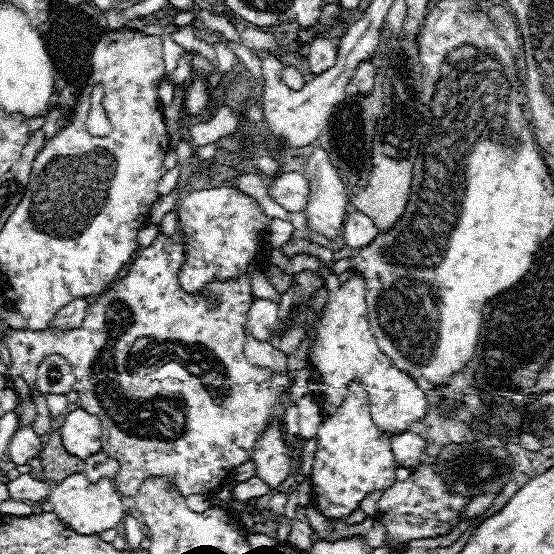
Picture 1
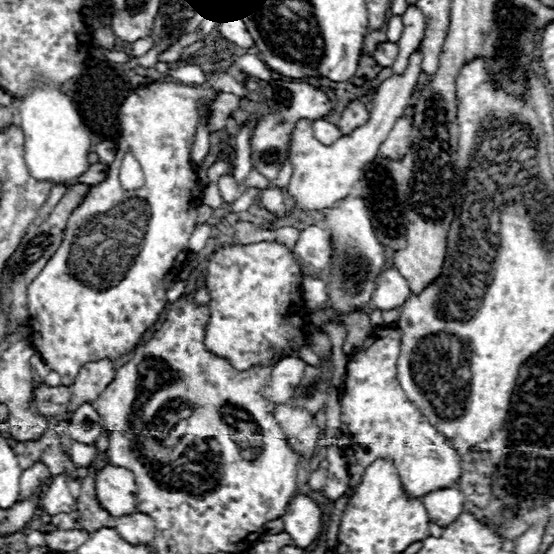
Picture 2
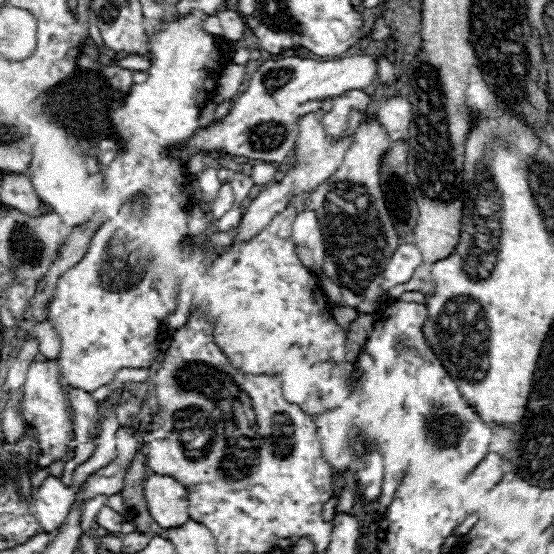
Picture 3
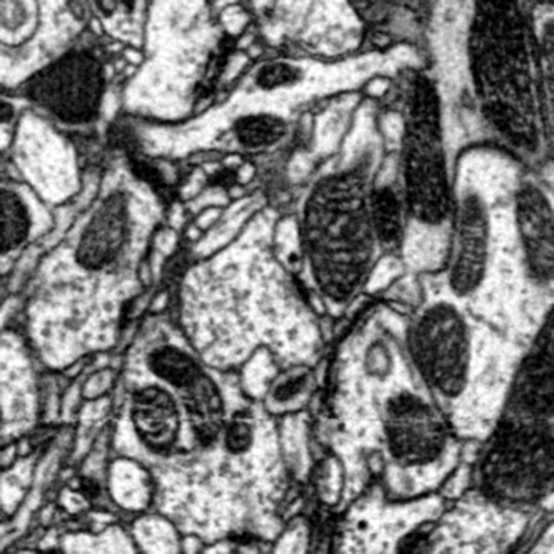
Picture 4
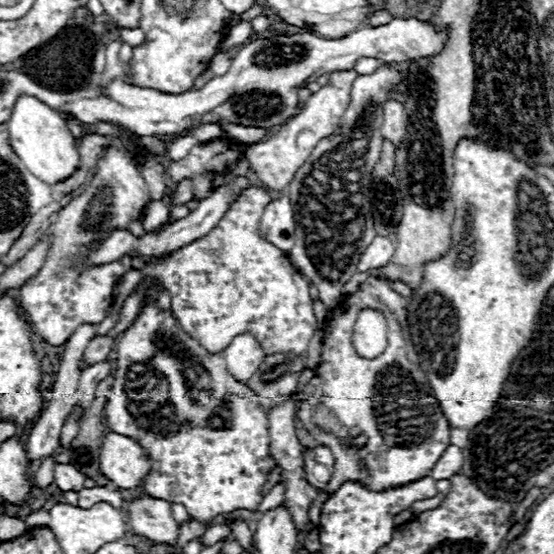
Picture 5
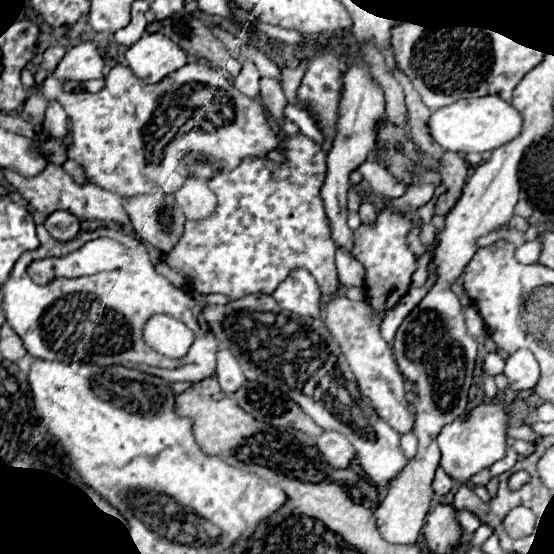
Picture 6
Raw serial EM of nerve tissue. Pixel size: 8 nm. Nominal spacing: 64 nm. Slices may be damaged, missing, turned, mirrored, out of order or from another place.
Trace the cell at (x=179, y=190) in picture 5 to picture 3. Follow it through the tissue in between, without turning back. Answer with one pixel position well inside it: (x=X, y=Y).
(x=225, y=202)

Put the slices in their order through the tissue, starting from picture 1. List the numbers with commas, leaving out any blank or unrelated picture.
1, 2, 3, 4, 5, 6

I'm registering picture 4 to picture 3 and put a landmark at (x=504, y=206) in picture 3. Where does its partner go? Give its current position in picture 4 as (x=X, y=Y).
(x=488, y=219)

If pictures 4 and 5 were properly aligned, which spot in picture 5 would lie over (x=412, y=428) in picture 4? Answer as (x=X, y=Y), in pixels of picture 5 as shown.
(x=402, y=408)

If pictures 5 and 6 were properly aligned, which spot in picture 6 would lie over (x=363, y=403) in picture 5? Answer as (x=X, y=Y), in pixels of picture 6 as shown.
(x=103, y=295)

